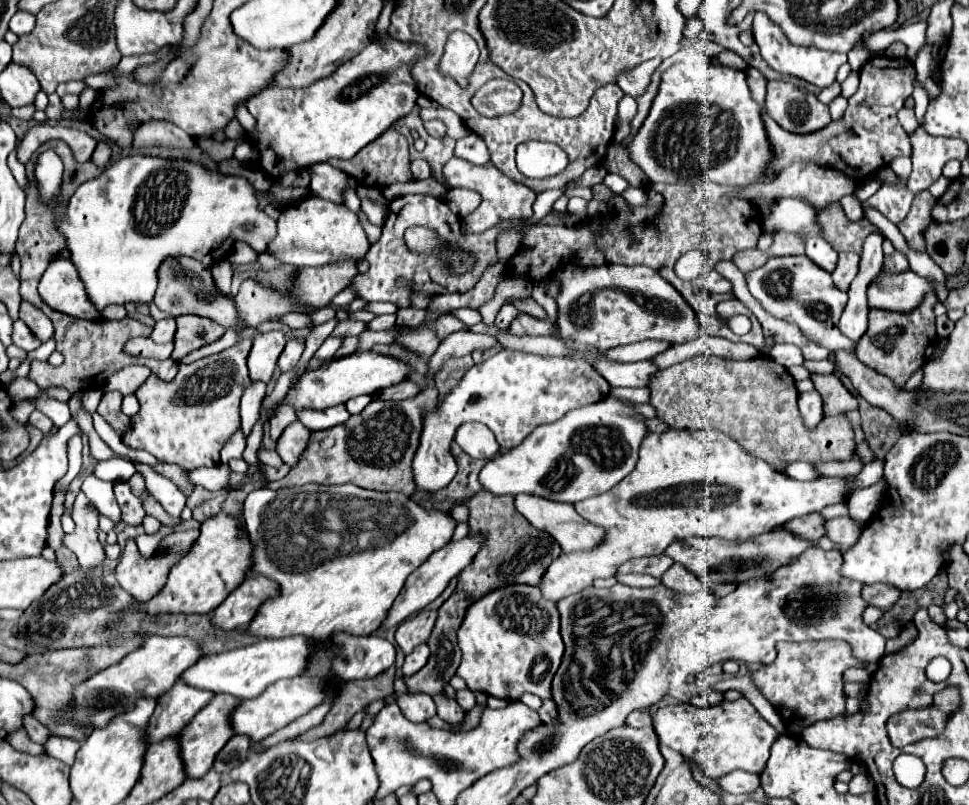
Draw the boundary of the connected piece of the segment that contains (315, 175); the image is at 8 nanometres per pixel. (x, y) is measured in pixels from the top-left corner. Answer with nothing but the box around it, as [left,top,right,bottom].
[309,163,347,203]

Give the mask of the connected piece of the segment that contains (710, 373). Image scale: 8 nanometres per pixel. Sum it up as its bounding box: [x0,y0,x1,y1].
[651,355,855,471]

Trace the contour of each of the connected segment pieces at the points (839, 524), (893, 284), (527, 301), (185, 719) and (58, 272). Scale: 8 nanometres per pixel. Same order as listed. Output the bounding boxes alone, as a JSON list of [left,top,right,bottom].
[[827,517,865,549],[867,271,931,313],[513,297,547,319],[145,679,213,743],[39,259,101,319]]

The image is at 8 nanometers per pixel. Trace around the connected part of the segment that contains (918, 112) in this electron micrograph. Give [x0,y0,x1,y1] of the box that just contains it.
[912,78,929,126]

